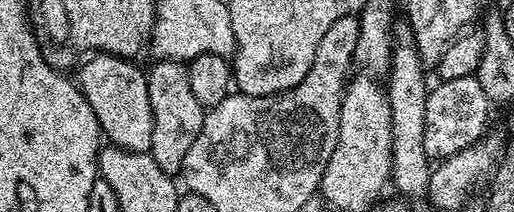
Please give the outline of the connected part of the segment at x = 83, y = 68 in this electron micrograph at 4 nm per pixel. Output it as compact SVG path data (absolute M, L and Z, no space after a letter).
M94 53L84 58L78 66L78 84L86 103L94 111L100 124L100 132L111 144L131 153L149 152L154 143L154 115L150 111L148 78L145 70L136 66L135 60L127 57L116 57L112 53Z

